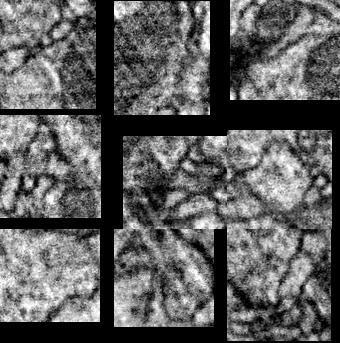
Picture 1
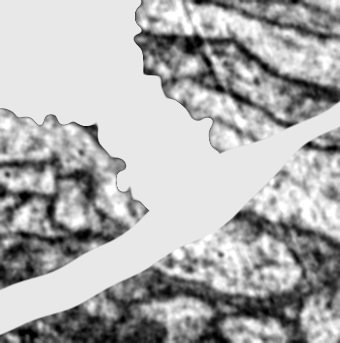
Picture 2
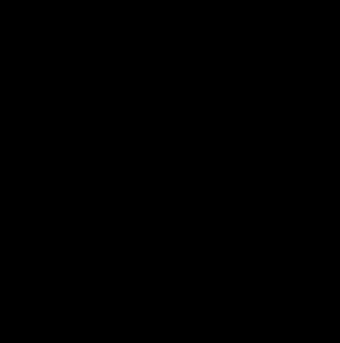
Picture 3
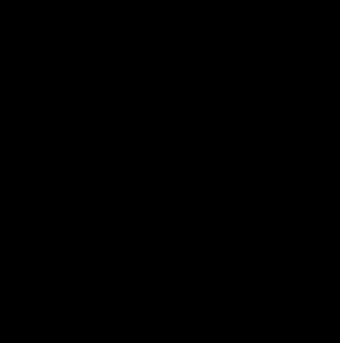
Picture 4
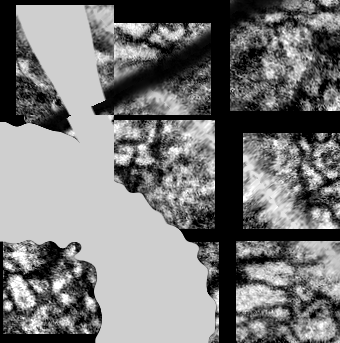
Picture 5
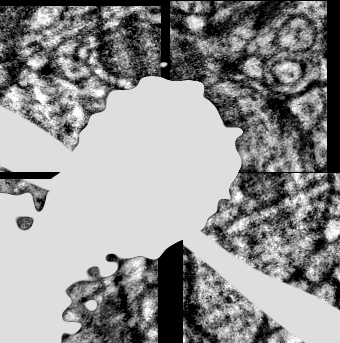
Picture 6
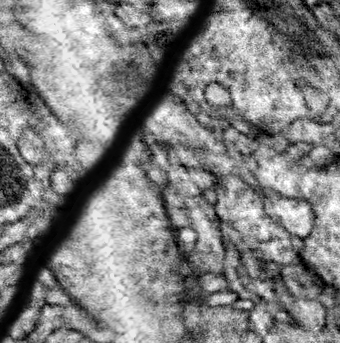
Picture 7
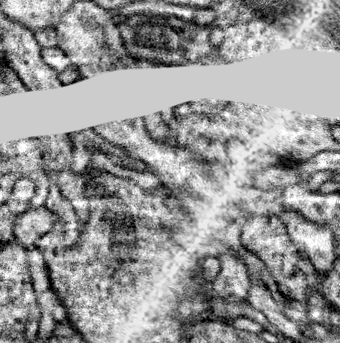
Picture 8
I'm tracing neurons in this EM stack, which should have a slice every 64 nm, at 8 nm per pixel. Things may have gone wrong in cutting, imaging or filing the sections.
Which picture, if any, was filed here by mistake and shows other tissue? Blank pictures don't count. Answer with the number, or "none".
2

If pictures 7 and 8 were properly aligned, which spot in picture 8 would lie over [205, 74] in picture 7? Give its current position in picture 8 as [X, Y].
[224, 126]

